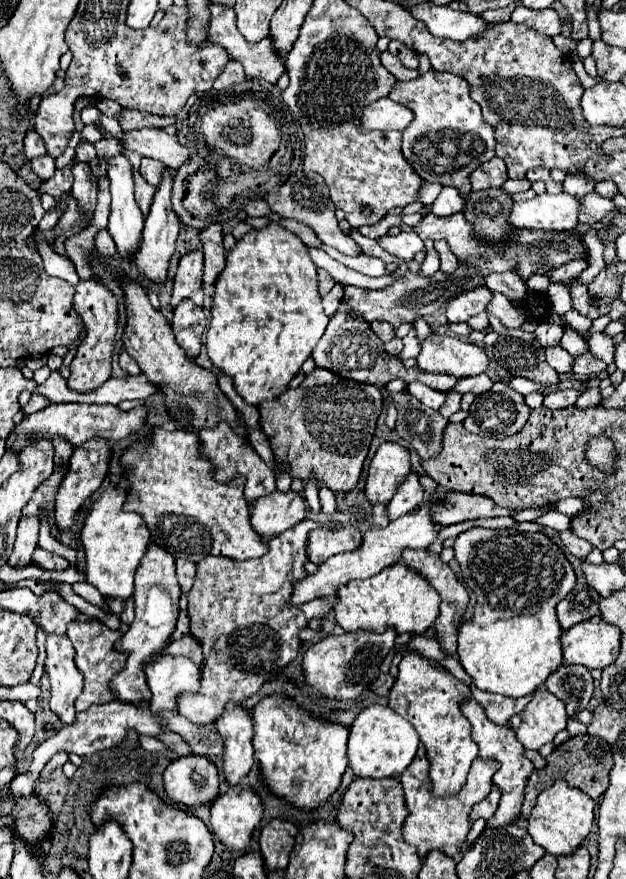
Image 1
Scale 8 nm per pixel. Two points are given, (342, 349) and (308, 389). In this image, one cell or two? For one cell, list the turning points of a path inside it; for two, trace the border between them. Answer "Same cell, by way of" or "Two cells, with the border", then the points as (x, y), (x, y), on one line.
Two cells, with the border (316, 367), (326, 368), (331, 372), (336, 372), (343, 378), (351, 379), (355, 382), (373, 384), (373, 386), (377, 386), (380, 389)

